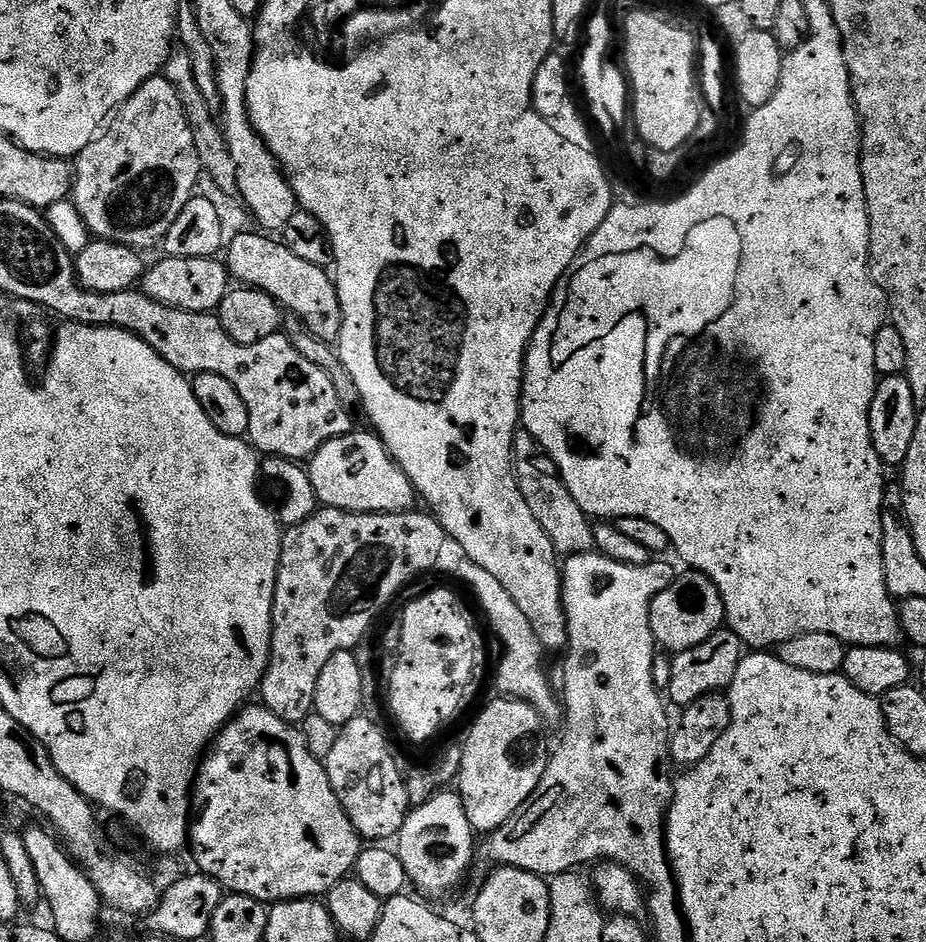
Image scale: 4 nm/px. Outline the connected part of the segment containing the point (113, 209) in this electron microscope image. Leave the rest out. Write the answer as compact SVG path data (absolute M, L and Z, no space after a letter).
M158 75L142 82L142 86L138 86L138 90L115 113L107 131L97 135L90 146L86 146L74 157L70 201L95 239L145 250L155 244L157 247L163 241L170 226L174 224L174 218L178 218L186 202L197 195L196 183L200 178L202 179L202 171L190 125L182 114L174 87L164 76Z

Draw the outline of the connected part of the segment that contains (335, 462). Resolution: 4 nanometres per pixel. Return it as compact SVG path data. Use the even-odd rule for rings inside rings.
M353 430L327 440L307 461L306 469L314 494L326 508L343 512L406 512L418 497L411 482L392 460L375 431Z

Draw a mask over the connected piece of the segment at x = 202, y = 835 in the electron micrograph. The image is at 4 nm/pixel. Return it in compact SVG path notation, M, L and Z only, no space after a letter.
M252 702L240 709L217 734L207 749L196 774L196 782L192 793L192 817L190 820L190 852L203 875L217 880L221 889L237 896L249 896L259 900L265 906L279 904L282 900L306 900L324 898L339 880L345 879L355 869L356 859L362 851L362 837L356 833L346 810L338 802L334 794L334 786L330 786L328 772L323 763L310 754L303 735L293 725L278 718L263 703Z

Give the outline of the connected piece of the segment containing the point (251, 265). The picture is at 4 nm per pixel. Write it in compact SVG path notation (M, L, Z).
M253 230L226 244L226 267L231 279L250 288L259 288L267 296L272 296L281 309L288 311L289 308L308 327L310 335L335 341L342 326L335 279L329 273L327 276L324 268L314 266L314 262L298 258L298 254L288 249L284 242L271 238L271 235Z

